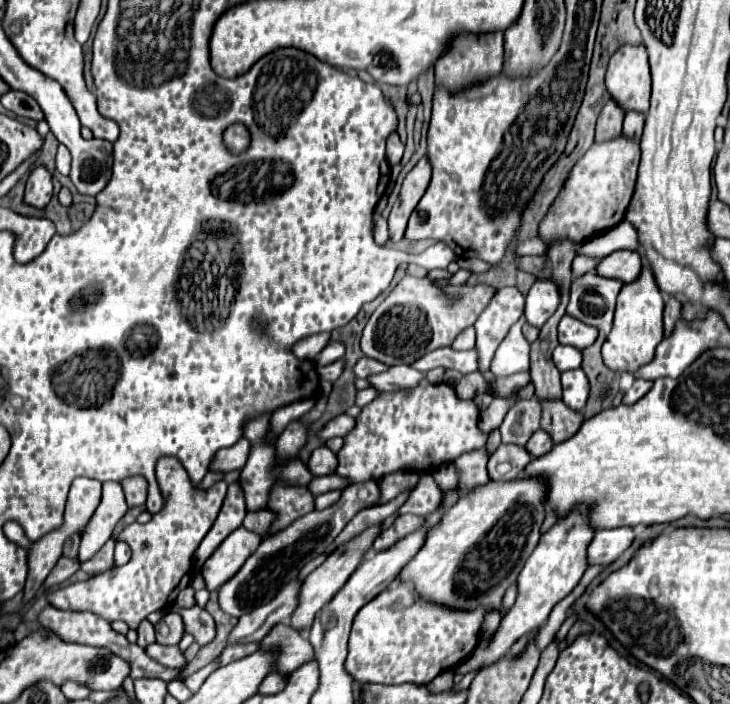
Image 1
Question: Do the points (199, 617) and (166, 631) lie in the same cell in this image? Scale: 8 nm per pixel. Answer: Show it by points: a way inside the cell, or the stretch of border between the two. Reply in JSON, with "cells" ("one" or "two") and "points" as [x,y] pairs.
{"cells":"two","points":[[170,609],[173,612],[178,612],[181,615],[186,632]]}

